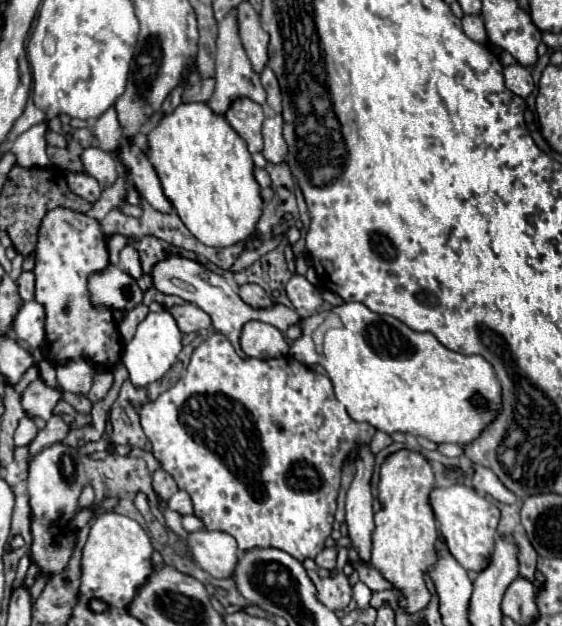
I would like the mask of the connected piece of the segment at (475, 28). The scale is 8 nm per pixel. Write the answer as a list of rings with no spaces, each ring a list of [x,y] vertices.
[[[464,16],[462,18],[462,28],[464,28],[464,34],[478,42],[478,44],[486,44],[488,42],[488,36],[486,36],[486,28],[484,28],[484,20],[480,16]]]

